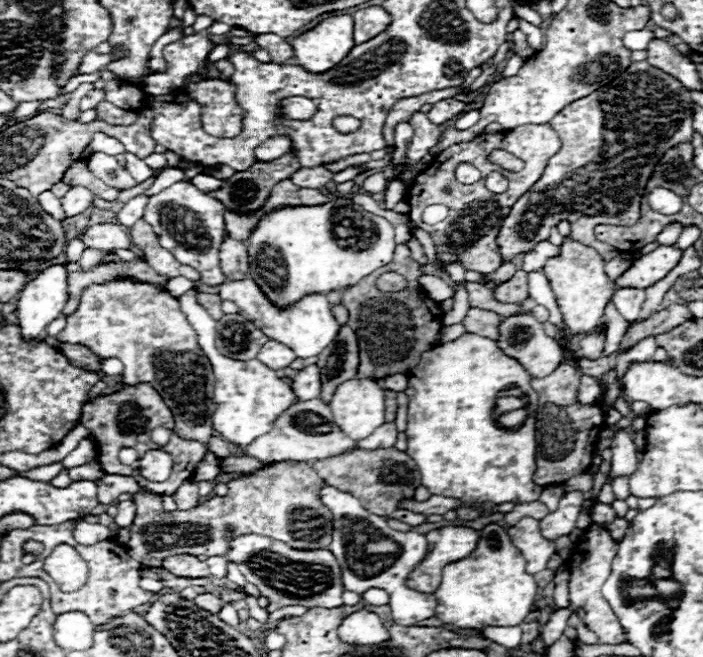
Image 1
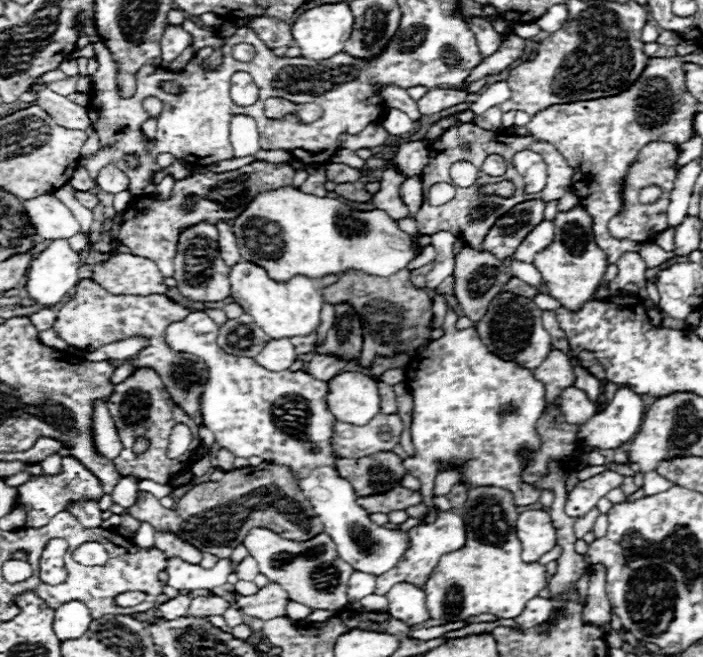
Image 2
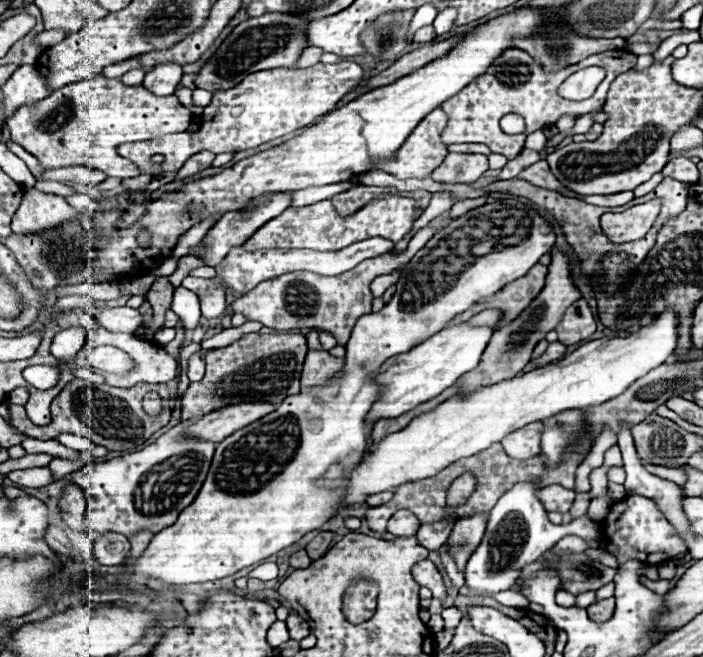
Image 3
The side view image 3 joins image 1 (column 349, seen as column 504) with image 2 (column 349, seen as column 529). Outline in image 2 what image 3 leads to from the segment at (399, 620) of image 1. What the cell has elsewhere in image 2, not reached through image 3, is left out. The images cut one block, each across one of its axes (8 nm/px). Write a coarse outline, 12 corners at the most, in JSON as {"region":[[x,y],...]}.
{"region":[[192,312],[166,330],[208,364],[204,426],[236,458],[290,466],[354,570],[410,536],[374,524],[330,448],[328,384],[224,354]]}

